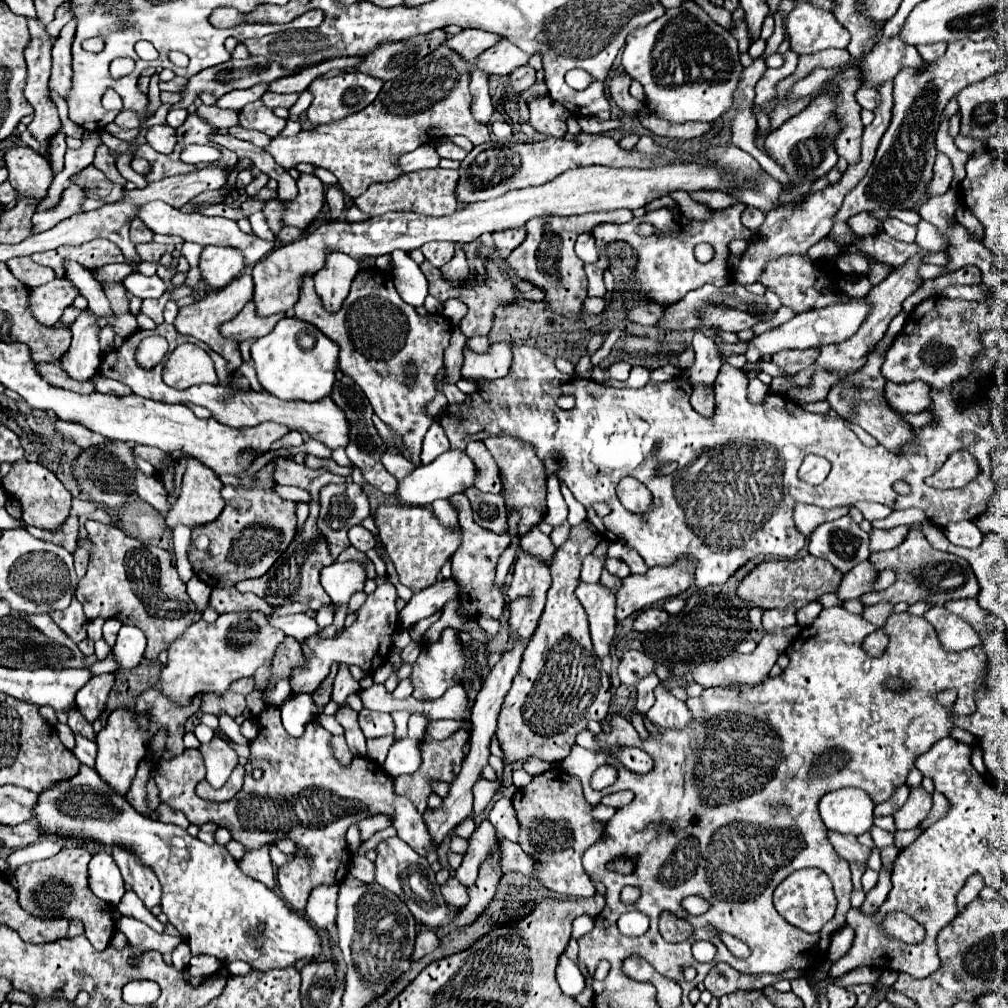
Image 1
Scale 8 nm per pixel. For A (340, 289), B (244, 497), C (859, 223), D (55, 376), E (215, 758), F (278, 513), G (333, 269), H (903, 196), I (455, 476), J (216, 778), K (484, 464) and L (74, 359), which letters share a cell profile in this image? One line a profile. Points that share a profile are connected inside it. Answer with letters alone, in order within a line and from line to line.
A G
B F
C
D
E J
H
I
K
L

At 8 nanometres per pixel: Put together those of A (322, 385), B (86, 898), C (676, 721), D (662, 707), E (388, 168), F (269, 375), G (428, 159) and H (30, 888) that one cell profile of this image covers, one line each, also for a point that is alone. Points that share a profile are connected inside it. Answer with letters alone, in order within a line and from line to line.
A F
B H
C D
E
G

